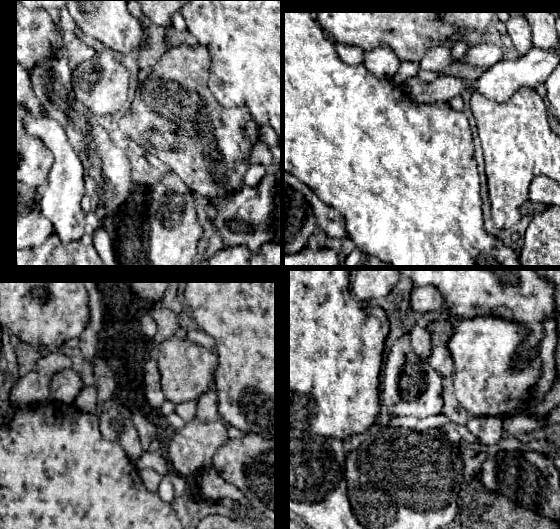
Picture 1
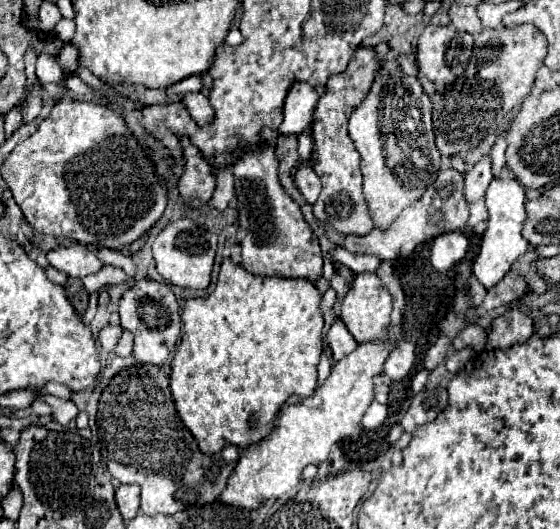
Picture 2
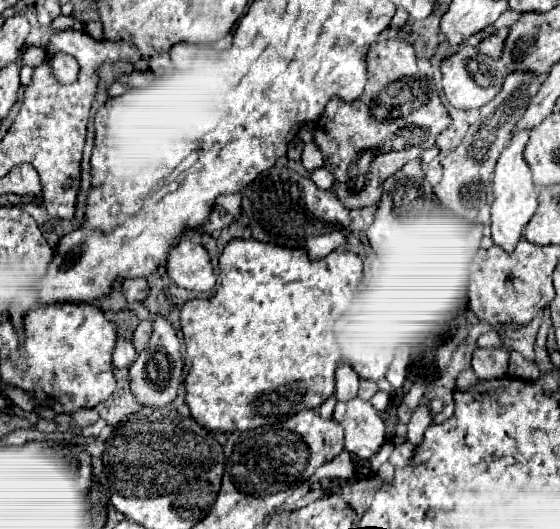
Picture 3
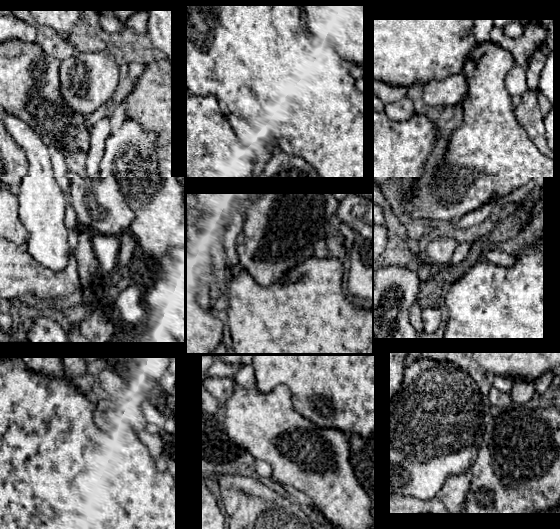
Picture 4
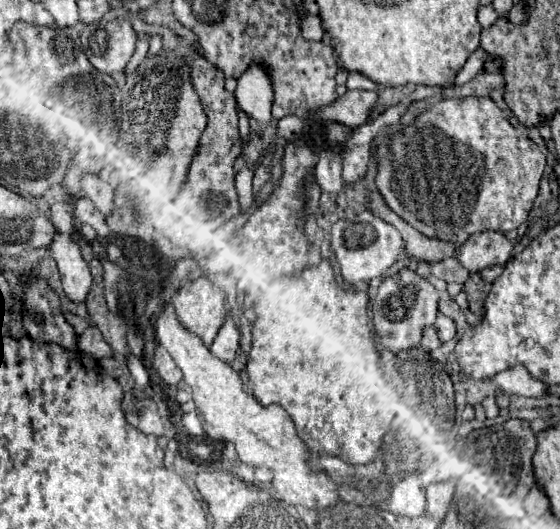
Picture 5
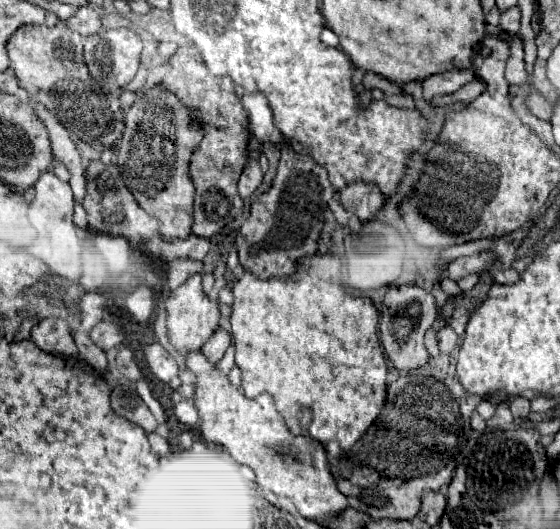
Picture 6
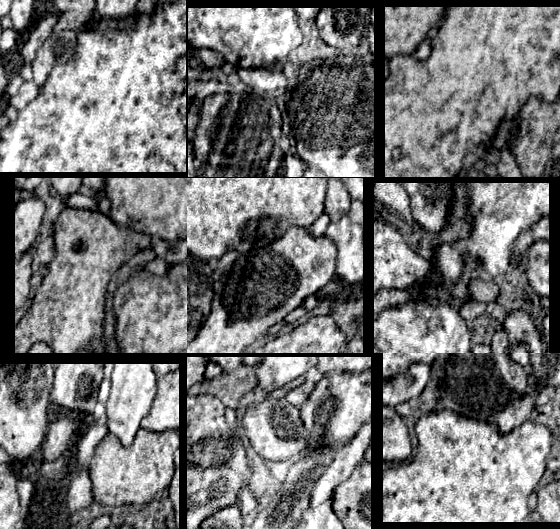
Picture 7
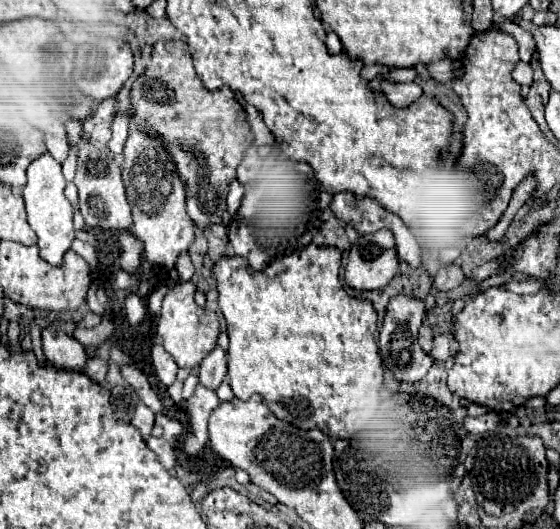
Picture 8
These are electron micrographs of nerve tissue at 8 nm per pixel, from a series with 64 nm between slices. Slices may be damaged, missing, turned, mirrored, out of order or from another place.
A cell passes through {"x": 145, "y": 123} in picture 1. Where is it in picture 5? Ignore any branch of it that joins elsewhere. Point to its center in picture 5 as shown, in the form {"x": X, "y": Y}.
{"x": 208, "y": 201}

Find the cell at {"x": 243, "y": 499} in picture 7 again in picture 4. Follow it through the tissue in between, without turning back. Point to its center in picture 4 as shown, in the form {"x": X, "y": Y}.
{"x": 103, "y": 131}

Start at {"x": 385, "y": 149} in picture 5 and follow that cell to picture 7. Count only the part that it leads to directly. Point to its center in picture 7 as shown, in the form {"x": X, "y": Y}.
{"x": 66, "y": 312}

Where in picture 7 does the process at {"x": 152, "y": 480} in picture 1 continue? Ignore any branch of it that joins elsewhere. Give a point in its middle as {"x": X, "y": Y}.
{"x": 27, "y": 93}

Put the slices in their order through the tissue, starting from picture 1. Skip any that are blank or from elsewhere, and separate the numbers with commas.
1, 3, 7, 8, 4, 6, 2, 5

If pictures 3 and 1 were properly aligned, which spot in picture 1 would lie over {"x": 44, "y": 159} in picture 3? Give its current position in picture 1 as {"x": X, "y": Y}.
{"x": 519, "y": 171}

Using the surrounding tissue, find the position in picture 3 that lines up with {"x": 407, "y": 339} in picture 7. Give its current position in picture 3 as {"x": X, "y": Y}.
{"x": 45, "y": 333}

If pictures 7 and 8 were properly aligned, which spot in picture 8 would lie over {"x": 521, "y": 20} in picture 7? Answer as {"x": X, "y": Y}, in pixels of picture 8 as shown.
{"x": 236, "y": 14}

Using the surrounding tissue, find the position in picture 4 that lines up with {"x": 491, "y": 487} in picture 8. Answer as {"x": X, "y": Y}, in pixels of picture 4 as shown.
{"x": 512, "y": 462}

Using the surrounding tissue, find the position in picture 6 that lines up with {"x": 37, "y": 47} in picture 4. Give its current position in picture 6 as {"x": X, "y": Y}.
{"x": 57, "y": 28}

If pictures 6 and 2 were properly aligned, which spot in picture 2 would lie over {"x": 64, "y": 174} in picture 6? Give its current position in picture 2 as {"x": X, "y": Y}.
{"x": 495, "y": 174}

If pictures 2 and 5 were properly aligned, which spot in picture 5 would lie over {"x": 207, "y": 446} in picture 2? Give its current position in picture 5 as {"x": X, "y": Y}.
{"x": 360, "y": 452}

